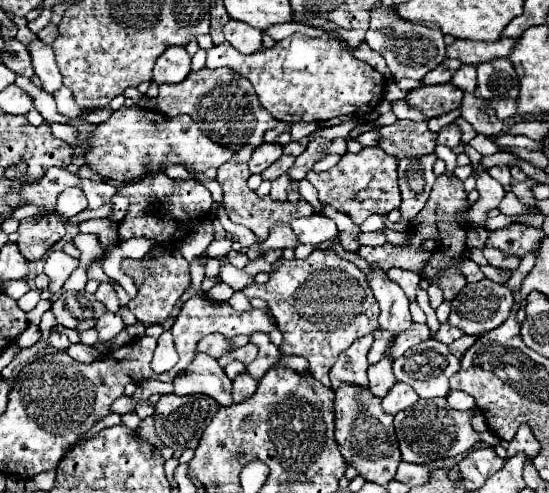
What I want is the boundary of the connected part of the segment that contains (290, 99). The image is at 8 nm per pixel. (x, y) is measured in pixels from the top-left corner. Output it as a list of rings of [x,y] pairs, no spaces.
[[[292,34],[274,48],[262,50],[260,54],[240,54],[228,42],[208,50],[206,68],[232,68],[246,76],[260,104],[280,122],[324,122],[334,116],[350,114],[364,116],[372,112],[384,98],[386,78],[366,62],[354,58],[346,46],[332,36],[324,34],[318,38]]]

